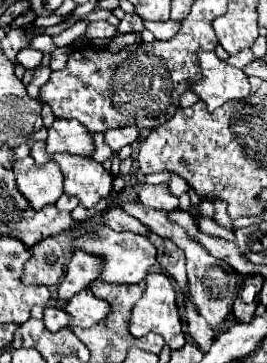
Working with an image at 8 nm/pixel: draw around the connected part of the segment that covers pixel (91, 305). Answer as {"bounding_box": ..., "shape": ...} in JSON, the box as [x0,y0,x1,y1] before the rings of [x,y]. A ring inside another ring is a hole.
{"bounding_box":[64,288,110,328],"shape":[[[84,288],[64,304],[64,312],[70,316],[68,328],[90,328],[104,320],[110,314],[110,308],[108,302],[102,302],[92,292],[88,292],[88,288]]]}

